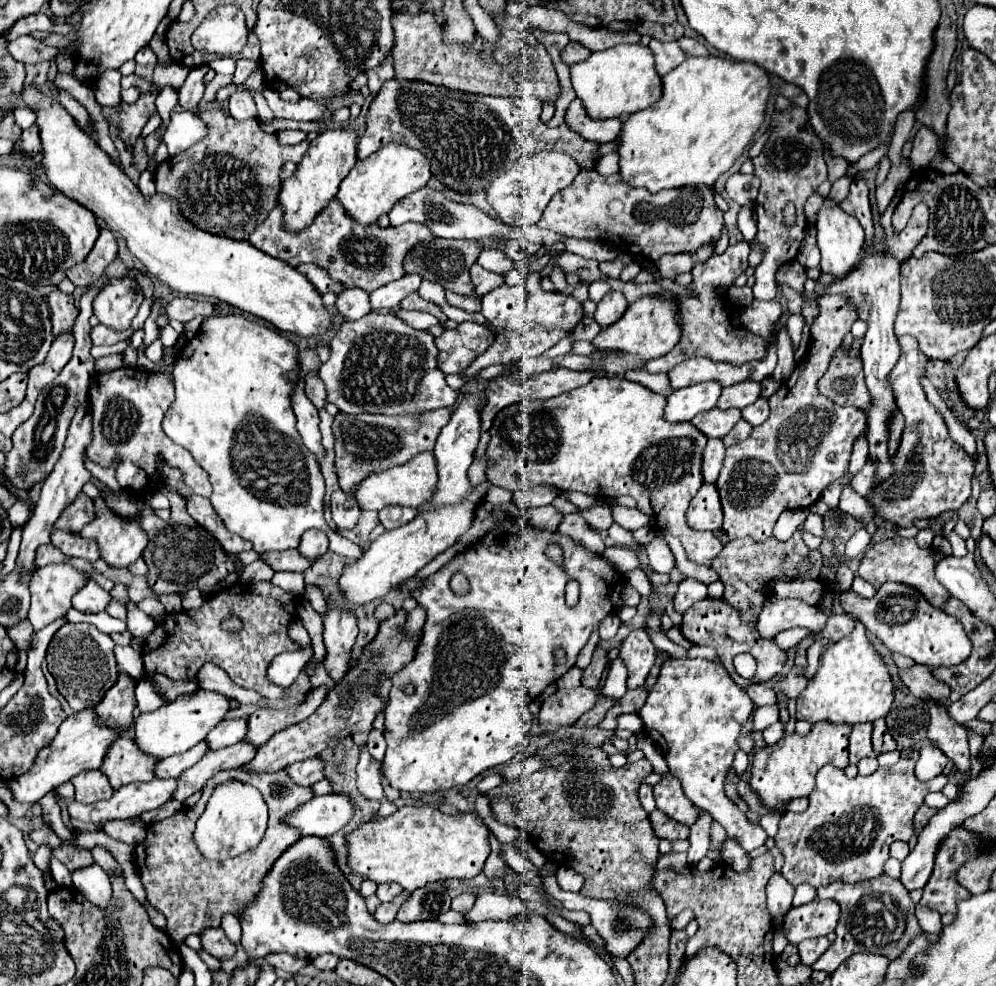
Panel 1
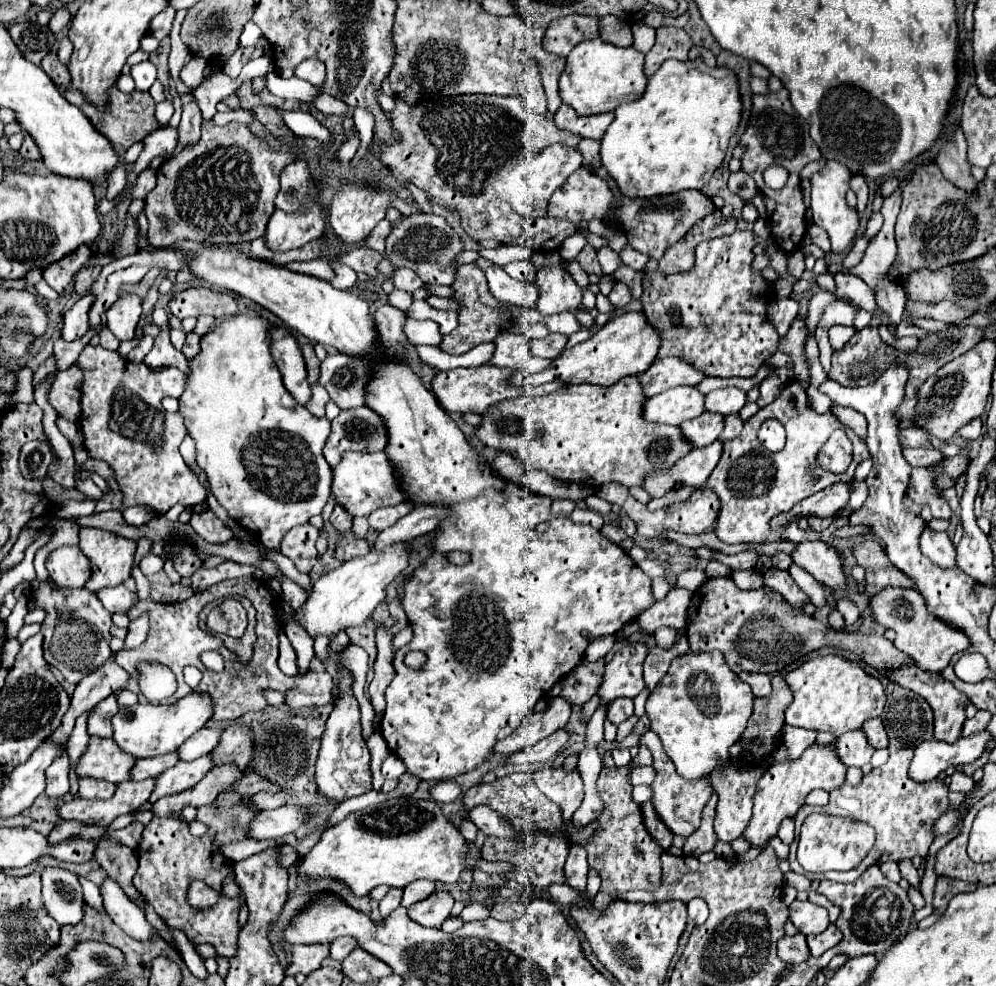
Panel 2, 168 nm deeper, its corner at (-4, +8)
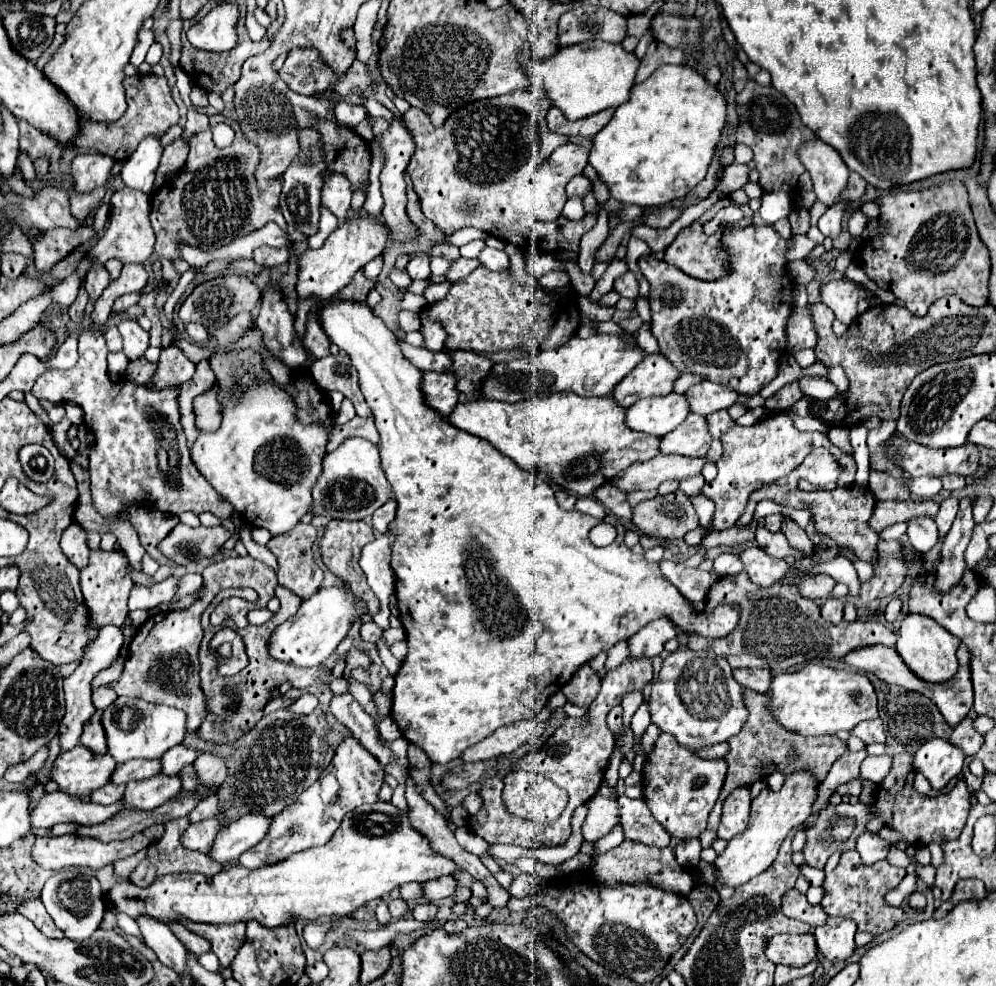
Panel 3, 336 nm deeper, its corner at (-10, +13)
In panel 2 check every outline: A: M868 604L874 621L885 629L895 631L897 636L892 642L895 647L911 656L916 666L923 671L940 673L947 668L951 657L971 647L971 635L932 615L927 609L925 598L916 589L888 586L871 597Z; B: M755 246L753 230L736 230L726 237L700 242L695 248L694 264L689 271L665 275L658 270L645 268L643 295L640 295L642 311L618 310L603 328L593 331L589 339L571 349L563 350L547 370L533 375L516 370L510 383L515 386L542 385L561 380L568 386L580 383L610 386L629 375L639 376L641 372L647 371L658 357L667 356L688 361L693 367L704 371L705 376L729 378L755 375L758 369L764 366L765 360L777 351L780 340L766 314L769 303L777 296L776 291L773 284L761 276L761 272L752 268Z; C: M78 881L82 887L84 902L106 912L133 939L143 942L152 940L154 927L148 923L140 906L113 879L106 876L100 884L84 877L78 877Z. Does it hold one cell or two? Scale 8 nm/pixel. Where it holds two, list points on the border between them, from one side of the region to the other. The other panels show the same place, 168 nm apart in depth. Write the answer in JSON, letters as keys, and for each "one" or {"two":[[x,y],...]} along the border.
{"A":"one","B":{"two":[[643,310],[645,317],[660,333],[661,344],[657,352],[659,356]]},"C":{"two":[[98,884],[101,906],[105,911]]}}

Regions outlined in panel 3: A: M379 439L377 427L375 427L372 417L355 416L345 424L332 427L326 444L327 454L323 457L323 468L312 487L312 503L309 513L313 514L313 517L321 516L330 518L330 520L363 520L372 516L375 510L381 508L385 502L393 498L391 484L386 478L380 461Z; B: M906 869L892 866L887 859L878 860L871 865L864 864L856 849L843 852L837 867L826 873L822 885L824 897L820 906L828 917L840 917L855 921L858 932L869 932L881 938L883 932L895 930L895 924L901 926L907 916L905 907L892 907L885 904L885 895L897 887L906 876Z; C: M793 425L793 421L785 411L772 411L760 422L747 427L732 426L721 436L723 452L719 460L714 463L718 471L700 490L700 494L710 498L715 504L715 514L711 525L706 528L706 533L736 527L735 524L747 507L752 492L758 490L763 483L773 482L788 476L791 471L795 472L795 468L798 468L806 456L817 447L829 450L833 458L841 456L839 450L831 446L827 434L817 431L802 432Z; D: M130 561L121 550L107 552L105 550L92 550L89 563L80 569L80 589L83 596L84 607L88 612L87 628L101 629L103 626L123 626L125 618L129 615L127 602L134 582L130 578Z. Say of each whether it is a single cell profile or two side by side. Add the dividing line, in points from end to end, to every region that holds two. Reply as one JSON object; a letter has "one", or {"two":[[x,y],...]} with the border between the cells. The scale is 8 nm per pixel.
{"A":{"two":[[377,445],[362,437],[353,436],[347,437],[327,453]]},"B":"one","C":"one","D":"one"}

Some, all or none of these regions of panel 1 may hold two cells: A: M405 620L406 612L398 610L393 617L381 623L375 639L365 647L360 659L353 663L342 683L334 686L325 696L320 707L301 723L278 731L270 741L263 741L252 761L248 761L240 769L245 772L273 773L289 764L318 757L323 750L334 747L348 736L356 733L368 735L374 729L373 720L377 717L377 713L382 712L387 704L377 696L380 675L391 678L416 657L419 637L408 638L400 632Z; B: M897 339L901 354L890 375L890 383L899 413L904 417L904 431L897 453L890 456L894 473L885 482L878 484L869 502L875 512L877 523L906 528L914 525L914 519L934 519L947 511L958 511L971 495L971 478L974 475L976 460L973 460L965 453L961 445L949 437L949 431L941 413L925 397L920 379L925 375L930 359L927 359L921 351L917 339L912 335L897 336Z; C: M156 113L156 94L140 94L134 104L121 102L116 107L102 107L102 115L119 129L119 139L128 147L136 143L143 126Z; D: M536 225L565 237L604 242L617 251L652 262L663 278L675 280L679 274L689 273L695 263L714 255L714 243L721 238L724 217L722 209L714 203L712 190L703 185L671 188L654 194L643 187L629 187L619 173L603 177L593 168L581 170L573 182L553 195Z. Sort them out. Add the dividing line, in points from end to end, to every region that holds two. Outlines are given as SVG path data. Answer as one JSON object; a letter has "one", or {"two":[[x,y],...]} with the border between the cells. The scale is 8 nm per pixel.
{"A":"one","B":"one","C":"one","D":{"two":[[714,242],[704,243],[695,250],[663,254],[653,263]]}}

